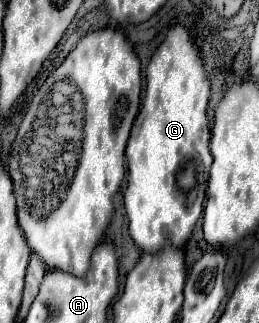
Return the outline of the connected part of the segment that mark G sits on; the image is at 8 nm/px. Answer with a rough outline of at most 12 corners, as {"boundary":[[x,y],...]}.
{"boundary":[[182,25],[146,67],[124,209],[184,247],[212,165],[210,81]]}

